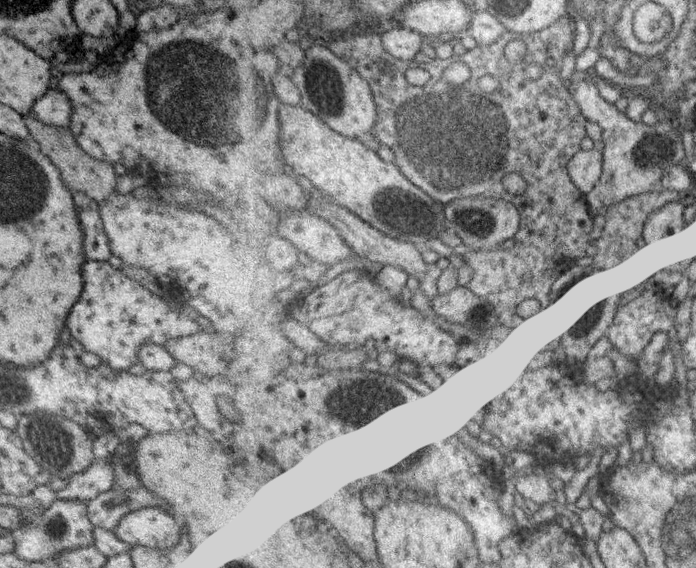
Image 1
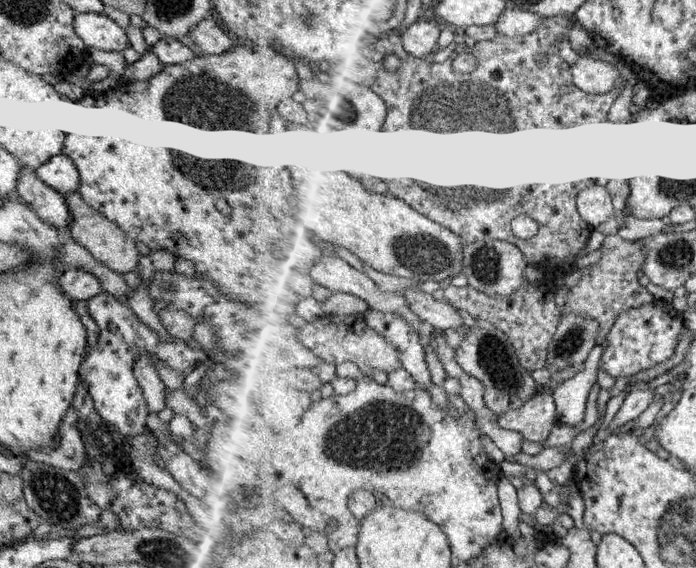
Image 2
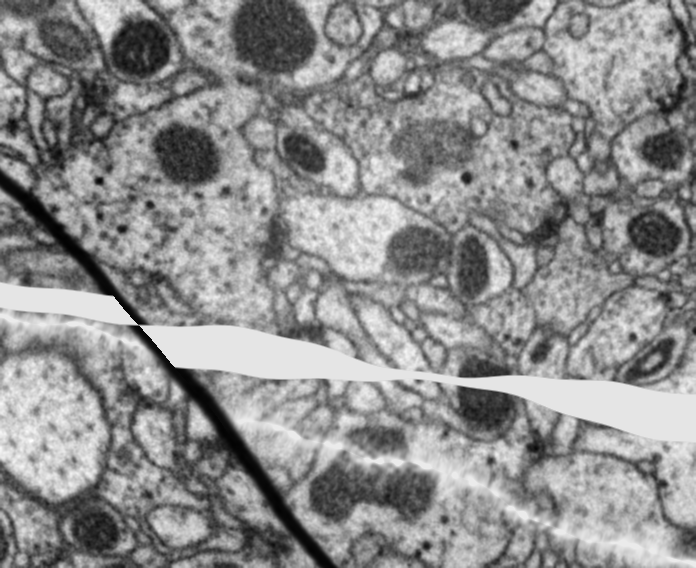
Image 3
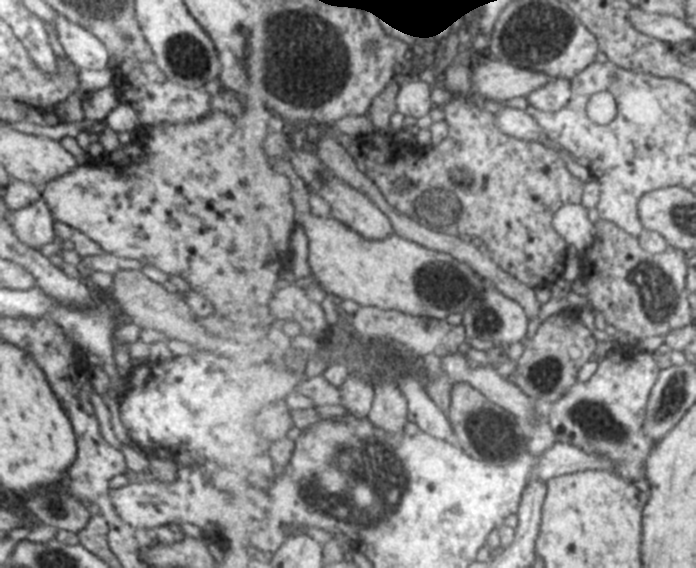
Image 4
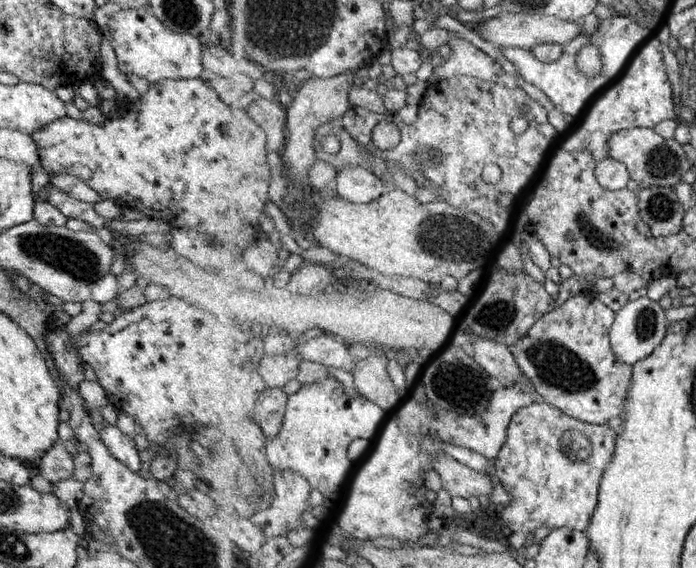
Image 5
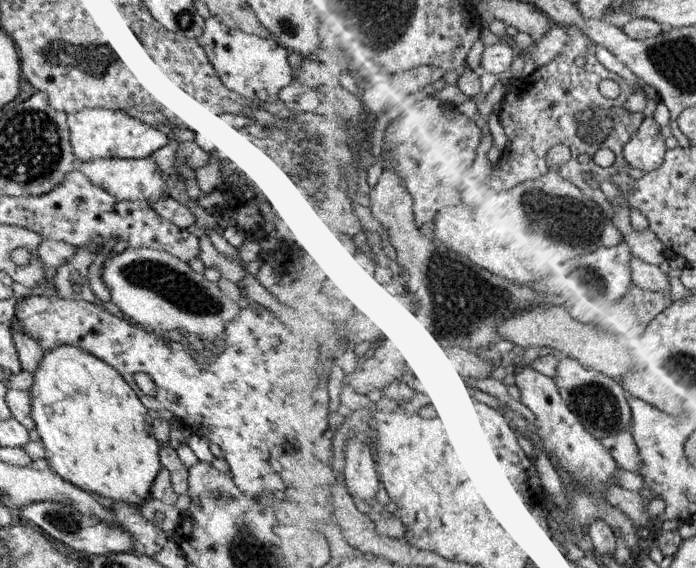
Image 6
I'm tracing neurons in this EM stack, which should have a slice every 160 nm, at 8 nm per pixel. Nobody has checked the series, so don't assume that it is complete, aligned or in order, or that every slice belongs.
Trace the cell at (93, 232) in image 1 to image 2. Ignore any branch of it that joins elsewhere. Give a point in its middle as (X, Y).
(80, 285)

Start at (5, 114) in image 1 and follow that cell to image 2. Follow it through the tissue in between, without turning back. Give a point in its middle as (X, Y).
(48, 204)

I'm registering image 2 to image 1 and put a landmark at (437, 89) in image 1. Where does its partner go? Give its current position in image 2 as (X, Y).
(450, 75)

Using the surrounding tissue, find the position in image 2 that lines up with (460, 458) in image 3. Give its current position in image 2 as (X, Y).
(476, 440)

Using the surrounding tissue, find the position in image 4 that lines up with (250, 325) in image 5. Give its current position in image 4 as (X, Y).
(265, 377)

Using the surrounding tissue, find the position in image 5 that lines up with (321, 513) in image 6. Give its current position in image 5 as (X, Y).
(242, 506)

